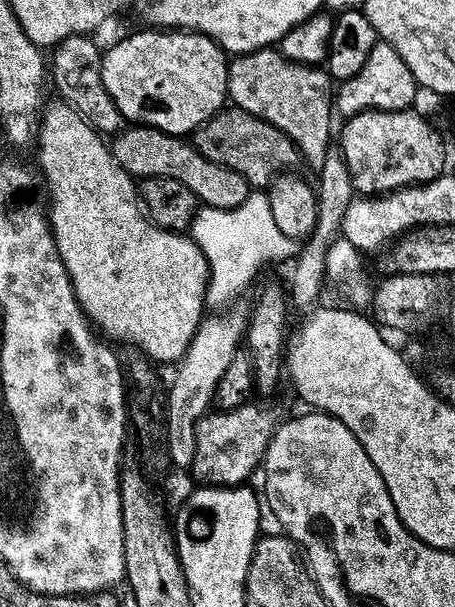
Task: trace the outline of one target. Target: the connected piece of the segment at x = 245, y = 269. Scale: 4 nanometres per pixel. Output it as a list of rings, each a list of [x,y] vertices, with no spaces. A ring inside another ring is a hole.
[[[260,190],[251,191],[242,204],[231,210],[202,206],[189,226],[188,234],[204,252],[206,263],[210,266],[206,297],[214,308],[237,299],[262,265],[291,261],[297,258],[302,247],[299,239],[280,234],[272,220],[270,199]]]

